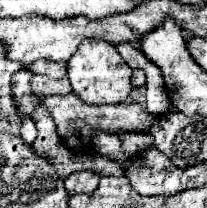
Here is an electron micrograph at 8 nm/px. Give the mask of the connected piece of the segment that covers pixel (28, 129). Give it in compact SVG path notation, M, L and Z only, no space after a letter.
M20 115L20 117L22 117L22 139L26 145L32 145L36 139L36 125L32 123L30 117L24 117L24 115Z

